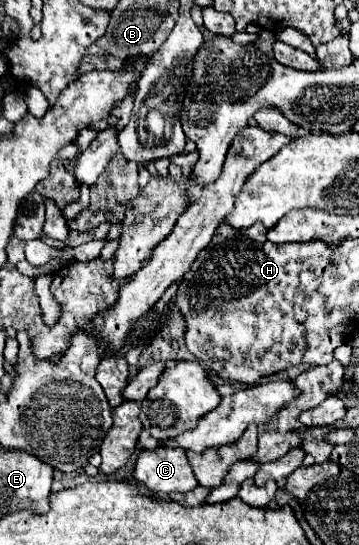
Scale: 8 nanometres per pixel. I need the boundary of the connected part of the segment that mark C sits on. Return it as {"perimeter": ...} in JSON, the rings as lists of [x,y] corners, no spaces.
{"perimeter":[[[178,447],[142,451],[136,459],[134,479],[142,481],[156,495],[168,495],[174,491],[186,493],[198,485],[194,471],[186,459],[186,451]]]}

